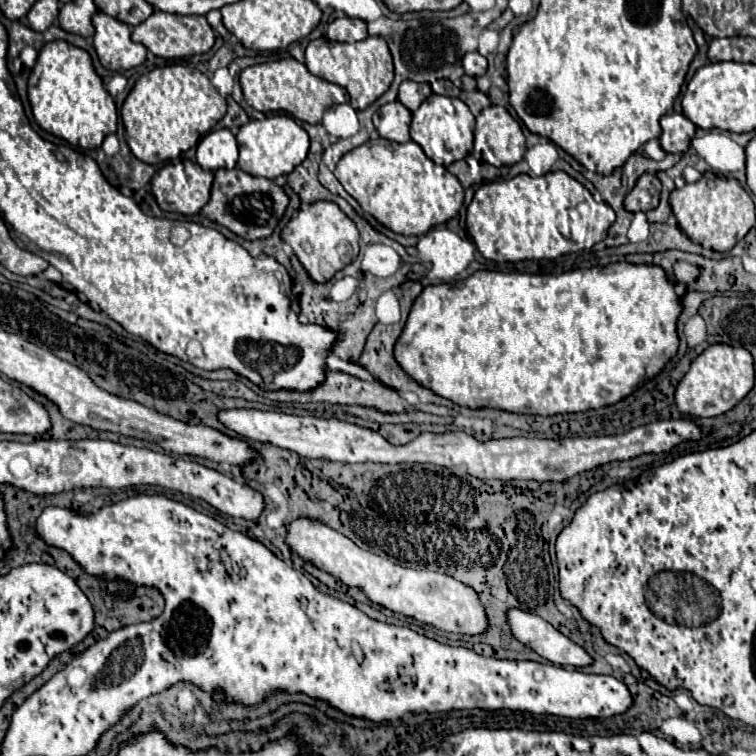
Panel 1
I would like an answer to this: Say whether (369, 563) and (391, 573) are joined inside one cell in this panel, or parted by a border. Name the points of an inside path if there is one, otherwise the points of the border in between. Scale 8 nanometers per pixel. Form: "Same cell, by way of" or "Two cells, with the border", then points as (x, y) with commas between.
Same cell, by way of (380, 571)

